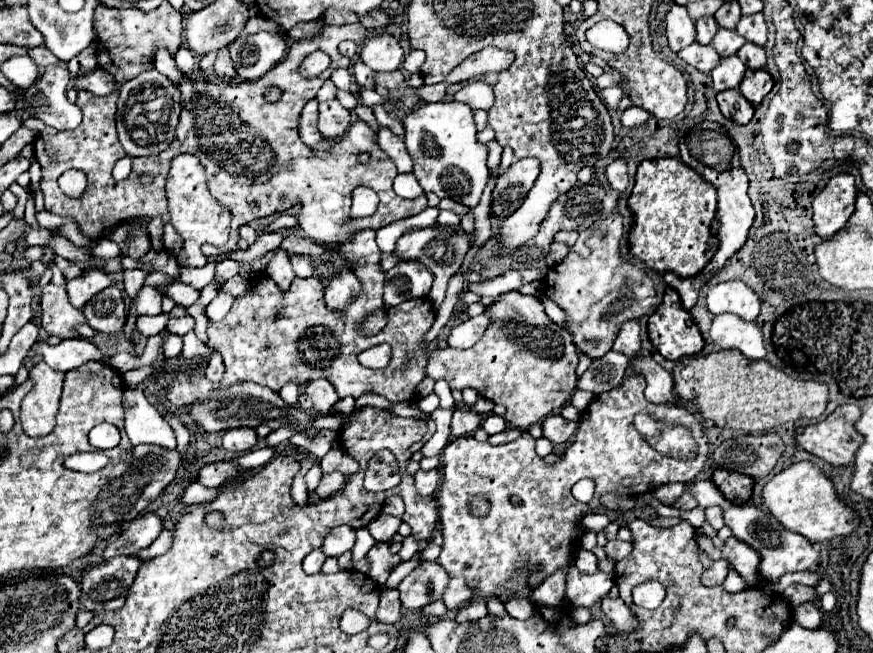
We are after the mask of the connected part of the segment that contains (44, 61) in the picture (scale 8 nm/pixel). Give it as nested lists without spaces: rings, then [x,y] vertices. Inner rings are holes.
[[[35,46],[35,48],[29,48],[29,56],[35,60],[35,64],[45,70],[47,66],[51,64],[59,64],[59,60],[55,60],[55,56],[51,56],[51,52],[47,52],[45,46]]]

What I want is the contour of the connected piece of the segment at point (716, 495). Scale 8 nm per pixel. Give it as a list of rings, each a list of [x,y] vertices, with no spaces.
[[[699,480],[695,486],[693,486],[693,496],[697,498],[699,506],[701,508],[709,508],[709,506],[721,506],[723,510],[723,520],[725,520],[725,526],[731,528],[733,536],[745,544],[749,544],[759,556],[761,556],[761,562],[759,562],[759,576],[767,582],[777,582],[783,574],[787,572],[801,572],[801,570],[809,570],[811,566],[815,566],[817,558],[819,558],[819,552],[817,548],[807,540],[803,538],[801,534],[797,532],[791,532],[787,528],[783,528],[783,524],[779,524],[767,508],[763,506],[755,506],[755,504],[733,504],[729,502],[723,492],[715,486],[713,480]]]

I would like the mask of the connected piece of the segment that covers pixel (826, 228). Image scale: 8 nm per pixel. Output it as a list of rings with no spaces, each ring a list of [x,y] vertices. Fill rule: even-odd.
[[[837,174],[813,200],[813,222],[815,232],[829,240],[833,238],[849,220],[855,210],[857,188],[851,174]]]

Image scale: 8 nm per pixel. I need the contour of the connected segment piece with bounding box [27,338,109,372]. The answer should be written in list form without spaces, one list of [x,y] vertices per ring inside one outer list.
[[[79,338],[61,340],[61,344],[57,344],[57,346],[49,346],[47,342],[39,340],[39,342],[35,342],[31,346],[27,358],[31,358],[33,354],[41,354],[43,360],[53,370],[61,370],[61,372],[75,370],[77,366],[85,364],[87,360],[99,360],[99,362],[107,362],[109,360],[97,346],[93,346],[87,340],[79,340]]]

